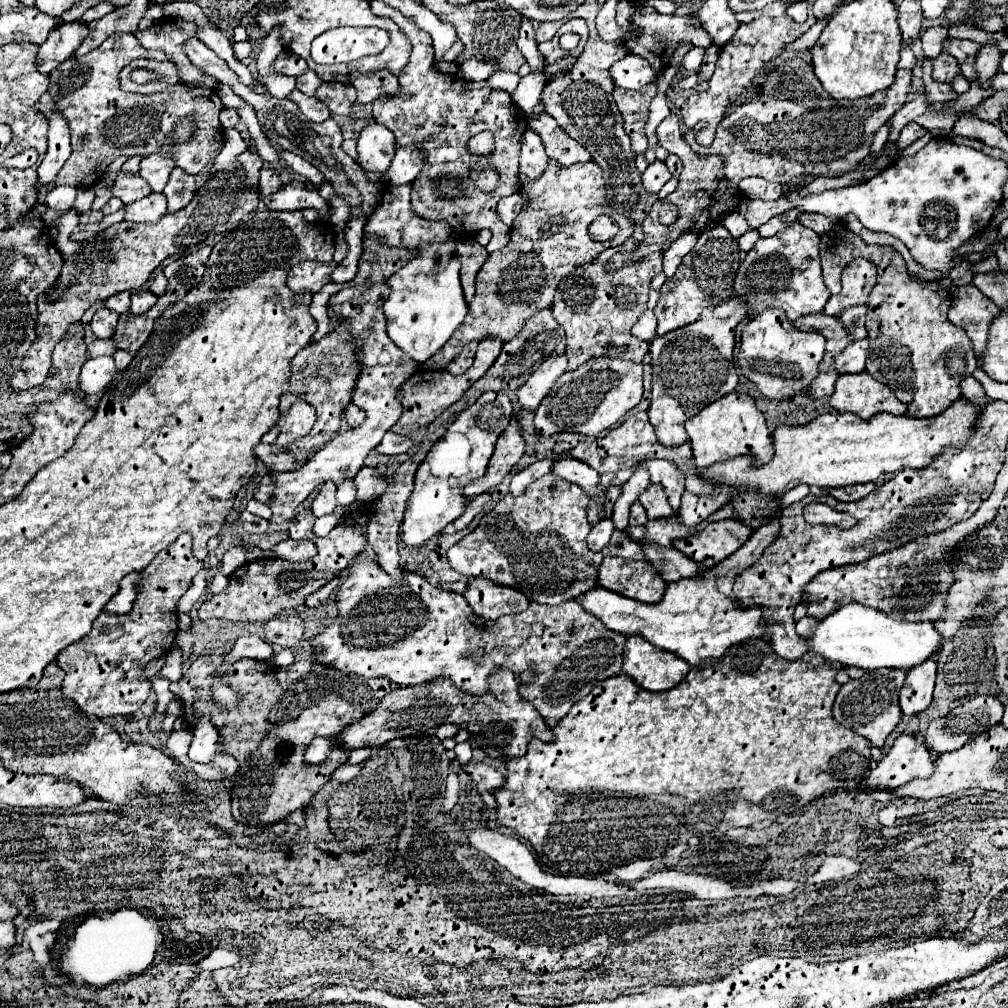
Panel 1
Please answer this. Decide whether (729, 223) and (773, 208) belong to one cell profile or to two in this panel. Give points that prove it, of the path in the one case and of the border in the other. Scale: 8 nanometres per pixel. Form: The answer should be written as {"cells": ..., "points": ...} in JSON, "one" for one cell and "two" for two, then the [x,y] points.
{"cells":"two","points":[[739,211],[739,213],[742,216],[744,216],[744,218],[746,218],[746,220],[752,225],[753,229]]}

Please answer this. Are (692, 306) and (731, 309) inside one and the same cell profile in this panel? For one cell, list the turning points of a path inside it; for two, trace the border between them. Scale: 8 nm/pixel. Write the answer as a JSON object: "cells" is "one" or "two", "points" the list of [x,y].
{"cells":"two","points":[[664,334],[688,327],[688,324],[696,323],[696,320],[700,319],[702,312],[706,308],[723,304],[731,297]]}

